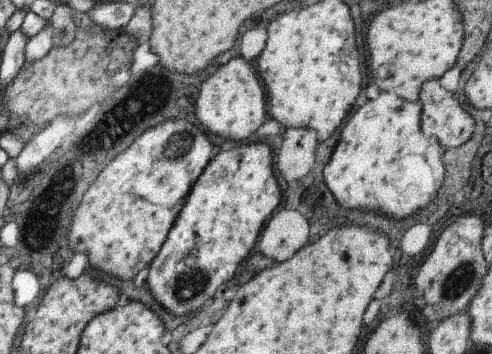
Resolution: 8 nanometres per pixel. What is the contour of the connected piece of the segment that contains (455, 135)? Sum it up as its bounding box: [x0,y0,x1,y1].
[417,79,474,151]

